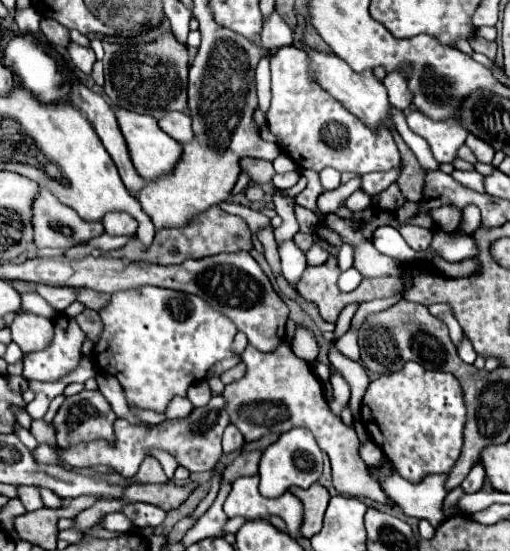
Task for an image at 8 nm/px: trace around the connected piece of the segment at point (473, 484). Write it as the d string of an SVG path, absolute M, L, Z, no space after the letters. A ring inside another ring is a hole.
M477 463L477 465L473 465L471 473L469 473L469 475L465 477L465 481L461 483L461 489L463 489L465 493L477 493L477 491L483 487L483 479L485 479L485 471L483 471L481 463Z

